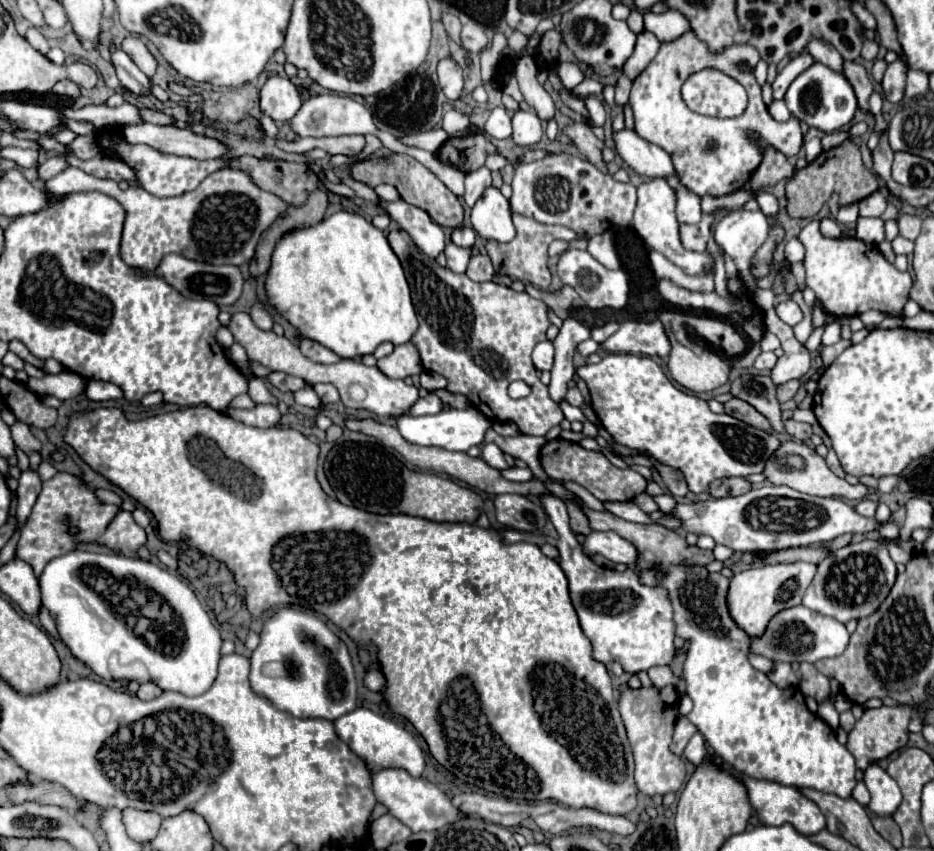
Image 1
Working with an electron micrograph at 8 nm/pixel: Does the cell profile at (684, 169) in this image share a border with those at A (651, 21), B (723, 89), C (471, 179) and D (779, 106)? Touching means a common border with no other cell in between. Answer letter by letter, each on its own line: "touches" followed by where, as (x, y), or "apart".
A: touches (677, 37)
B: touches (726, 75)
C: apart
D: touches (774, 118)

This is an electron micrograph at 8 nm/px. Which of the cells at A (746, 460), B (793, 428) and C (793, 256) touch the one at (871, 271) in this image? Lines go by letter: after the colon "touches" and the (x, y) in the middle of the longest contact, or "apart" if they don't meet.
A: apart
B: apart
C: touches (803, 246)

